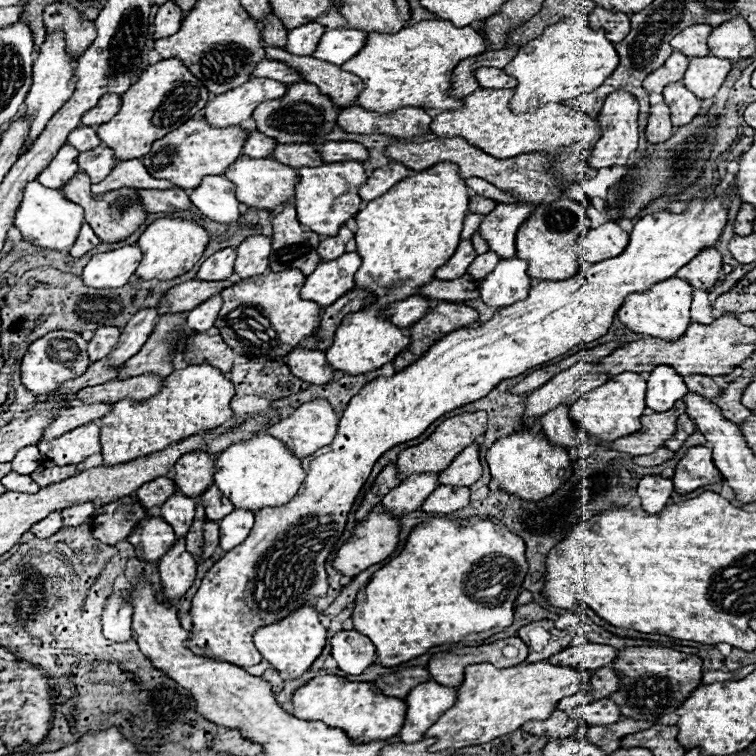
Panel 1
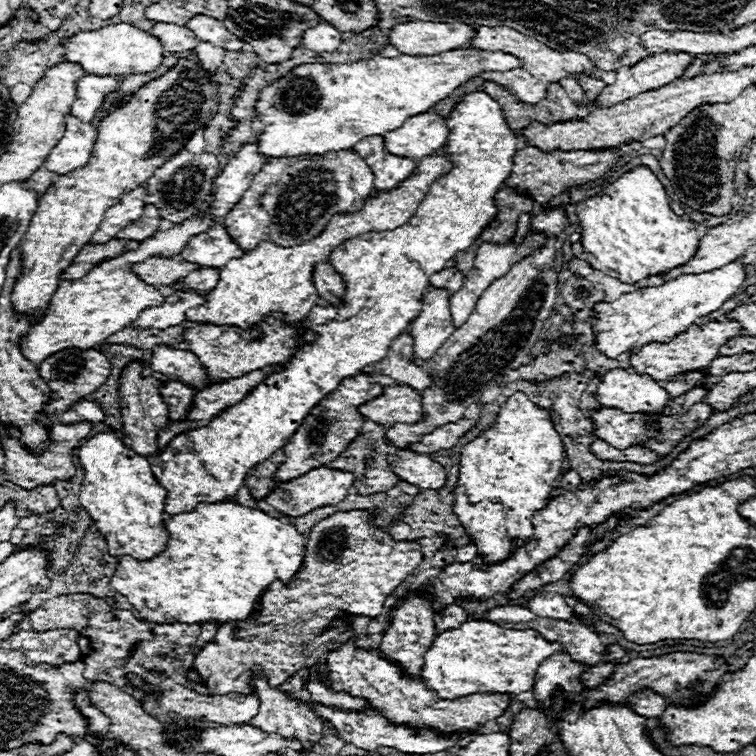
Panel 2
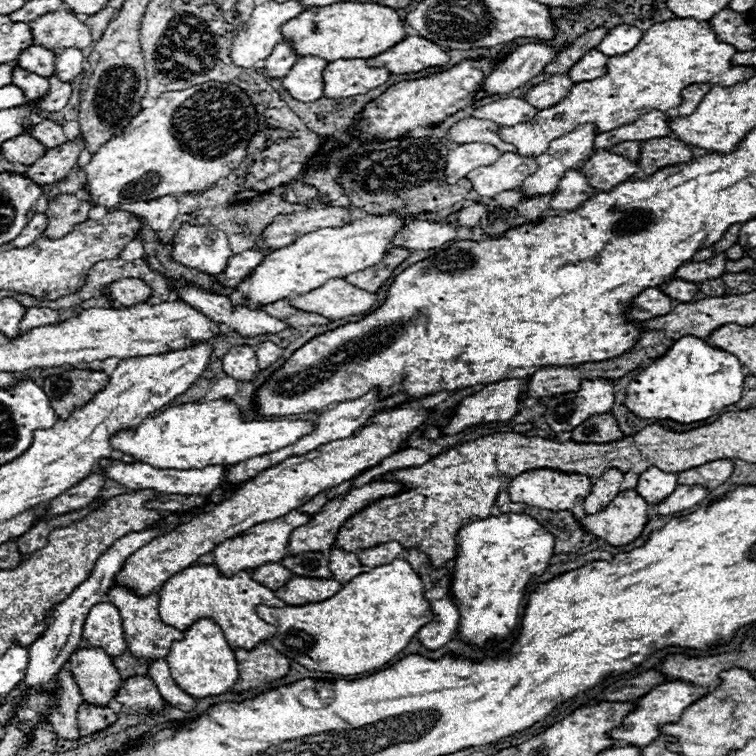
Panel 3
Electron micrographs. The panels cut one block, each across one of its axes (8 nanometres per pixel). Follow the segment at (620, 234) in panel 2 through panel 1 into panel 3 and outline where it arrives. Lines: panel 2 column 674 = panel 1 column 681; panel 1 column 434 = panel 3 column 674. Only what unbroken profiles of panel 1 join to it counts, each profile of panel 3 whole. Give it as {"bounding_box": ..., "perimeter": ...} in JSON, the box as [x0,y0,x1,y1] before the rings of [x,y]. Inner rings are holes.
{"bounding_box":[626,336,746,422],"perimeter":[[[682,336],[666,354],[640,368],[626,392],[626,406],[640,418],[672,418],[676,422],[698,422],[720,414],[742,396],[746,370],[736,356],[696,336]]]}

